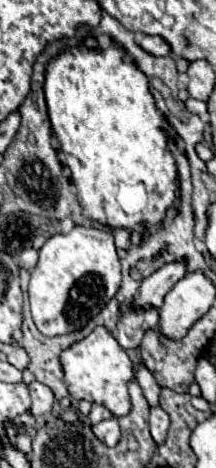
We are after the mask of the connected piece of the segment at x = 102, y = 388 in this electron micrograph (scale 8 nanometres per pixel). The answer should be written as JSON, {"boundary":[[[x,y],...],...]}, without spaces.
{"boundary":[[[96,328],[90,336],[64,350],[60,362],[64,368],[64,380],[68,384],[70,398],[100,404],[108,408],[116,418],[130,412],[132,404],[128,396],[128,382],[134,378],[134,366],[120,344],[106,332],[106,328]]]}

